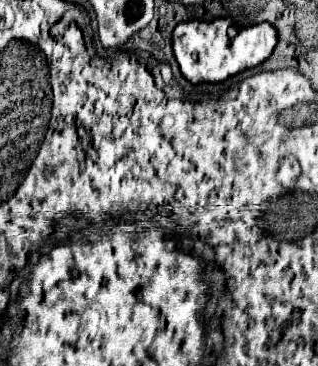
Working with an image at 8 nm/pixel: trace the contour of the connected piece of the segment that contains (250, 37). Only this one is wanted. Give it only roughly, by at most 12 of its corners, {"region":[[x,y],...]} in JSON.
{"region":[[195,19],[173,31],[189,83],[219,83],[271,55],[269,23],[227,37],[229,19]]}

